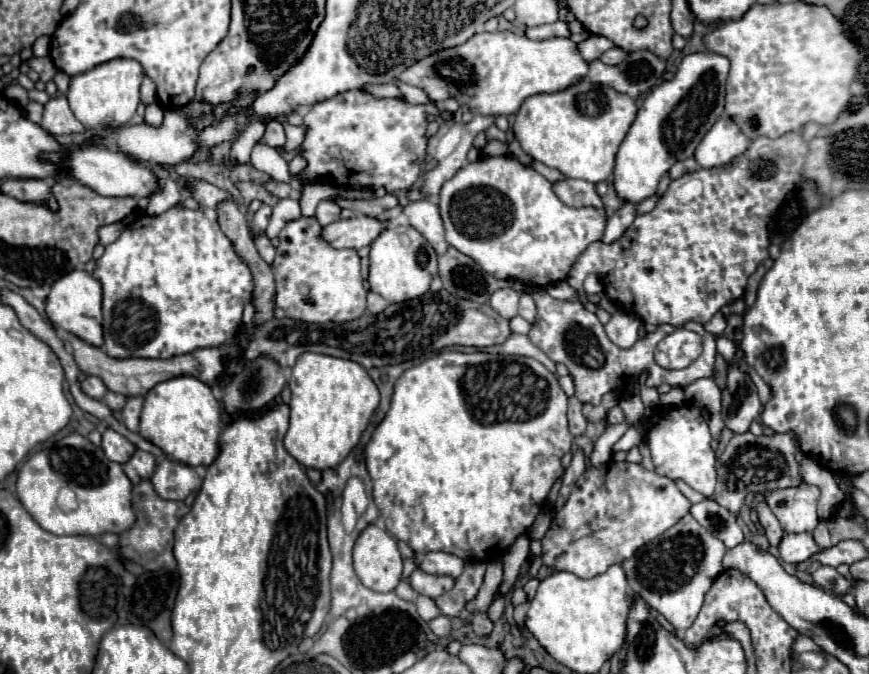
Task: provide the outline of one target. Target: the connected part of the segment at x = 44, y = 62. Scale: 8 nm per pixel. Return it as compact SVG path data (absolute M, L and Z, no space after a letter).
M30 58L30 68L38 74L38 78L46 84L46 82L50 82L54 76L56 76L56 66L54 66L54 62L52 62L52 58Z

